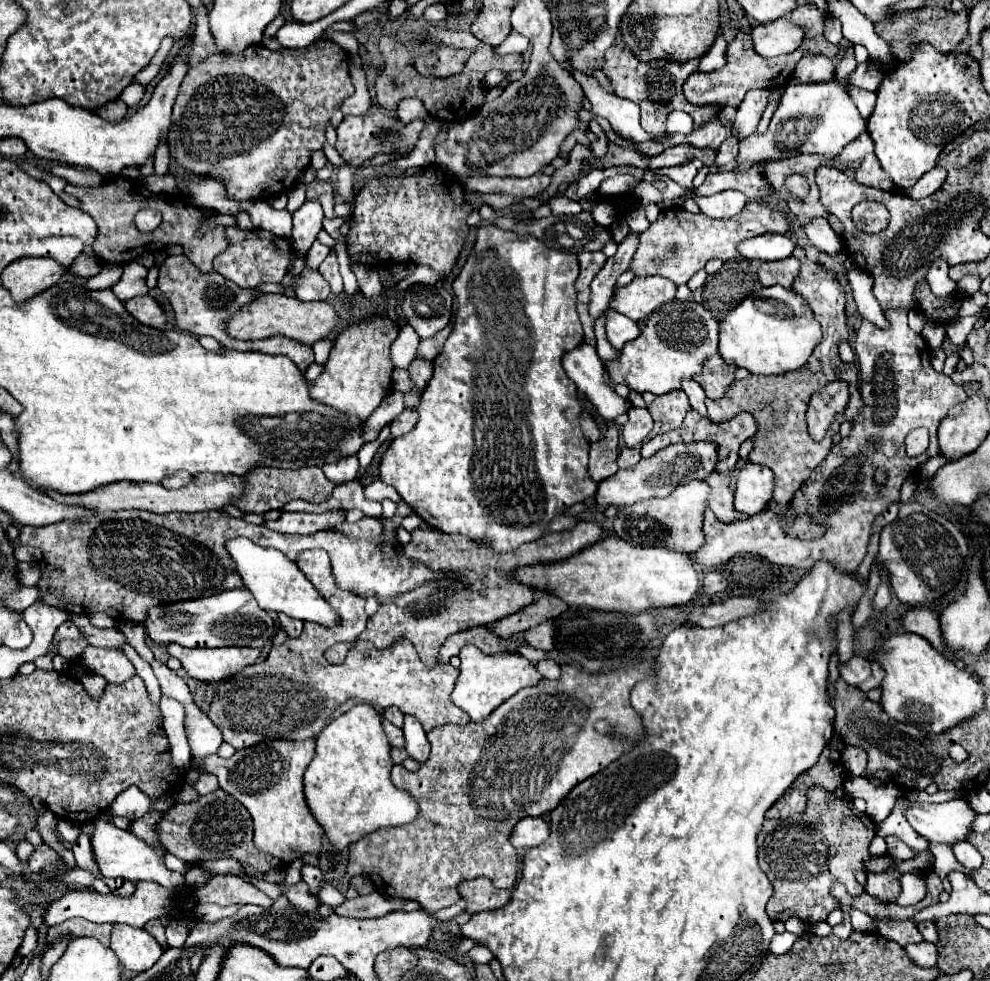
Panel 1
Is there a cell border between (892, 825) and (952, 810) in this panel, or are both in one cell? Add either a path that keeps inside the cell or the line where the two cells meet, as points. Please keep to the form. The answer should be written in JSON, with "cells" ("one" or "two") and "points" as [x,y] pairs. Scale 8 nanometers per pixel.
{"cells":"two","points":[[905,804],[905,819],[907,819],[909,825],[911,825],[911,827],[920,836],[923,836],[930,844]]}

